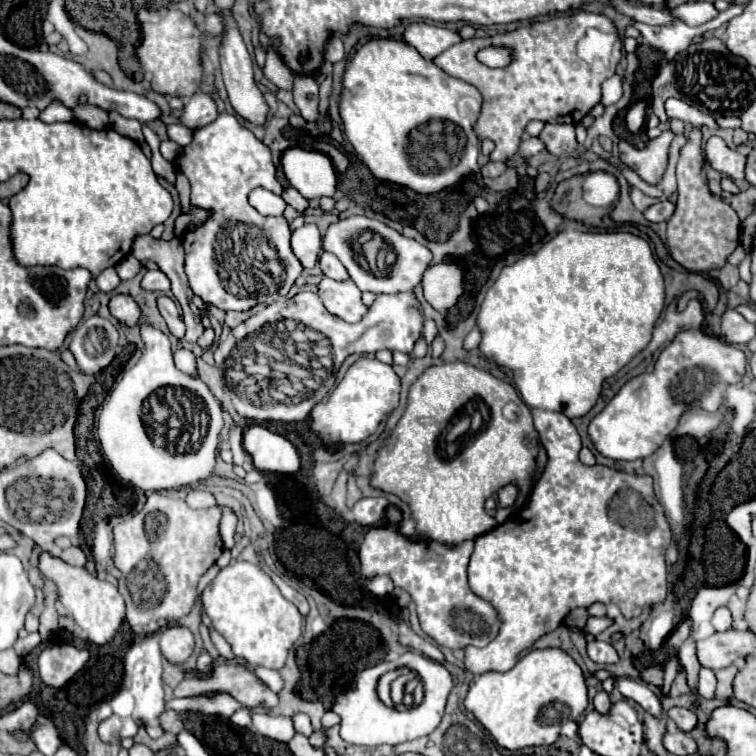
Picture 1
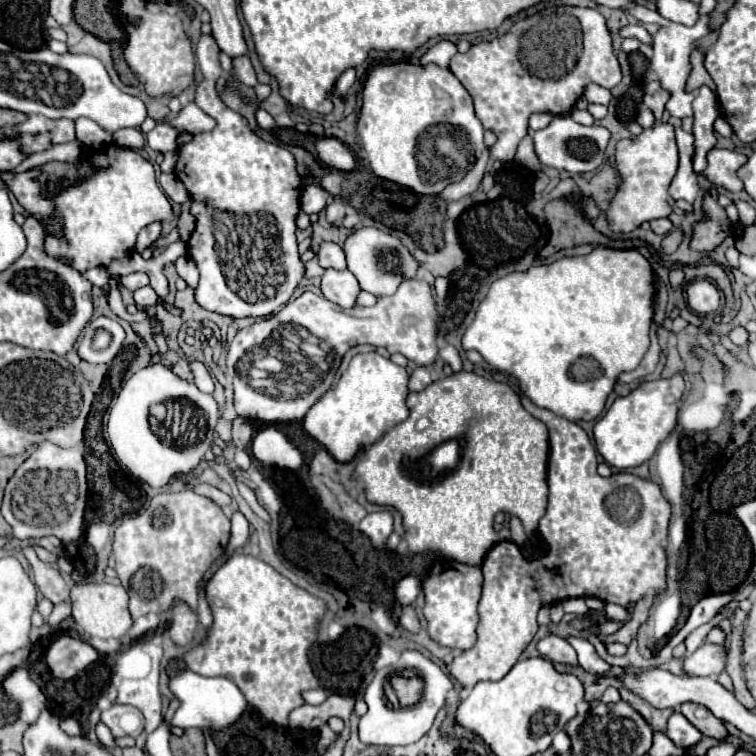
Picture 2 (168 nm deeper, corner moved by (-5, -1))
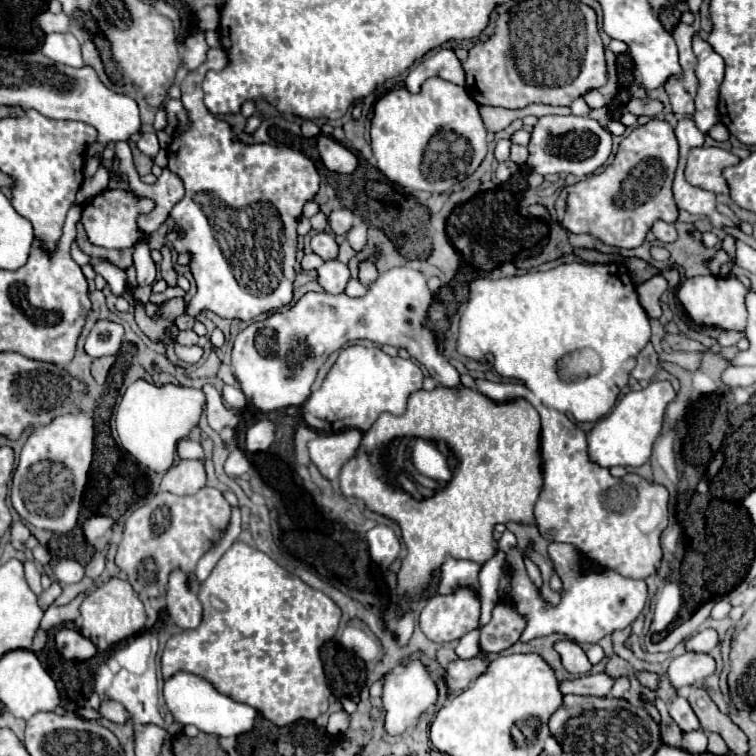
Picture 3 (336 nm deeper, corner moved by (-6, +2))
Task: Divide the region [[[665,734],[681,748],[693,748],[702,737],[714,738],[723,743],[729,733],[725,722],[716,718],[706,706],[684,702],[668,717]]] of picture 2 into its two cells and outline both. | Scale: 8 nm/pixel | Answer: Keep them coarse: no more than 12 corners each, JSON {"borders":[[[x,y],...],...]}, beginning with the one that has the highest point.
{"borders":[[[684,702],[679,712],[702,732],[723,743],[725,722],[706,706]],[[679,709],[668,717],[665,734],[681,748],[703,735]]]}

